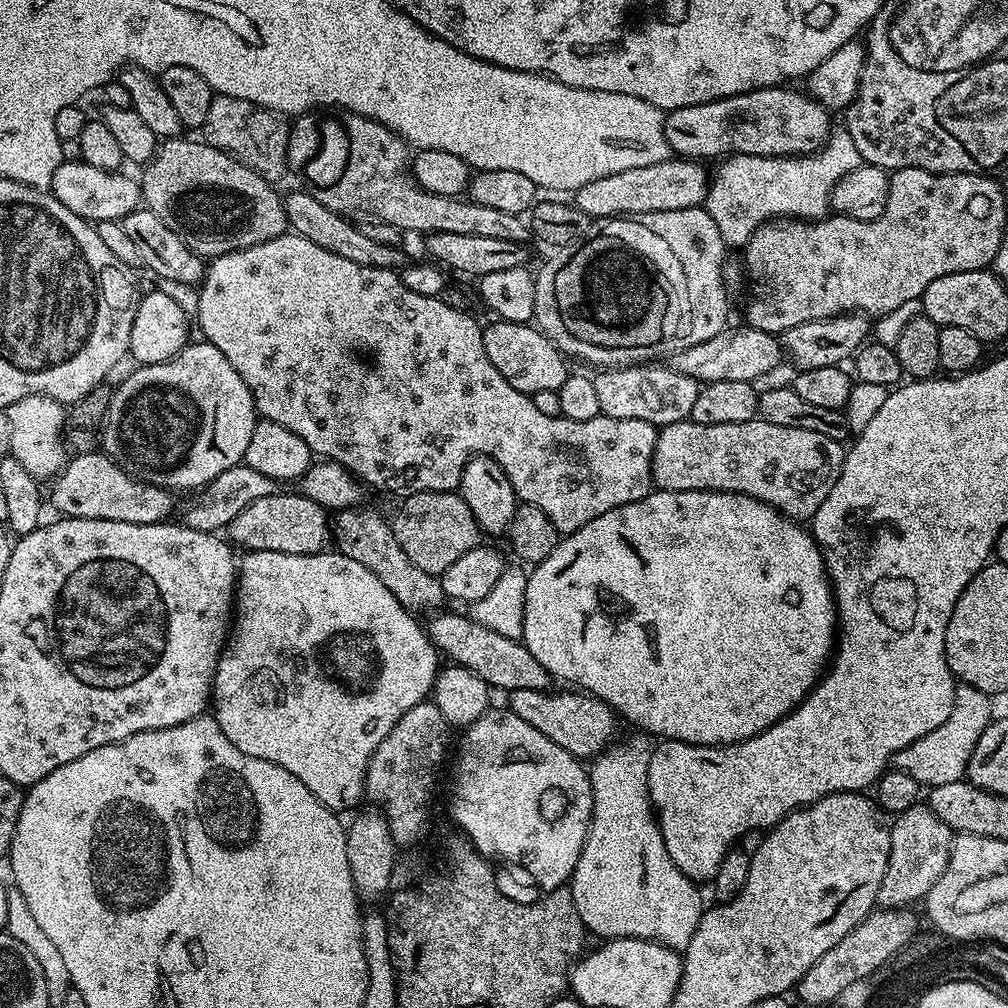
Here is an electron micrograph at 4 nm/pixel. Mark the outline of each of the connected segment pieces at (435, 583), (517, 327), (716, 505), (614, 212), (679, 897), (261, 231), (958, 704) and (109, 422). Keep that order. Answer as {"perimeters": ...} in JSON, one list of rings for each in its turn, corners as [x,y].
{"perimeters":[[[[364,507],[341,508],[335,513],[330,524],[330,532],[334,537],[335,547],[344,555],[354,558],[354,562],[362,562],[362,566],[366,566],[366,570],[370,570],[370,574],[374,574],[378,578],[378,582],[382,582],[382,586],[386,586],[386,590],[390,590],[390,594],[394,594],[394,598],[398,598],[398,602],[403,608],[409,610],[417,610],[416,608],[439,609],[439,604],[445,603],[446,600],[440,585],[440,577],[426,574],[426,570],[414,566],[414,562],[410,562],[409,556],[402,551],[402,546],[398,546],[398,538],[394,538],[391,523],[387,519],[383,520],[374,509]]],[[[499,318],[491,322],[493,324],[483,325],[482,346],[486,348],[486,355],[490,362],[494,362],[498,374],[502,374],[502,378],[506,378],[506,382],[519,392],[529,394],[538,390],[557,392],[570,374],[569,361],[564,353],[540,331],[539,327],[531,323],[519,324]]],[[[653,490],[638,502],[606,510],[606,514],[598,514],[594,522],[586,522],[586,526],[567,533],[556,549],[528,572],[526,582],[522,641],[550,676],[557,681],[565,680],[568,683],[565,685],[606,702],[617,717],[624,719],[625,716],[630,723],[637,724],[641,733],[687,744],[740,744],[777,724],[815,688],[833,655],[837,636],[832,585],[828,583],[828,571],[824,569],[824,559],[811,531],[797,521],[789,520],[766,502],[737,492]]],[[[669,158],[654,166],[638,166],[634,170],[622,170],[622,174],[610,174],[606,178],[594,178],[586,186],[577,188],[574,203],[578,210],[590,218],[605,216],[637,216],[658,214],[662,210],[686,210],[701,207],[708,199],[710,172],[698,160]]],[[[635,735],[629,740],[621,739],[615,746],[605,748],[591,761],[594,806],[584,849],[578,858],[578,866],[572,871],[570,887],[574,906],[578,906],[578,914],[591,935],[593,932],[604,940],[637,936],[639,940],[653,940],[668,948],[683,950],[690,946],[690,938],[694,938],[694,930],[698,930],[706,901],[696,889],[699,888],[697,881],[682,874],[682,870],[674,866],[674,858],[666,854],[660,826],[652,810],[652,800],[648,796],[648,763],[654,744],[647,735]]],[[[183,135],[161,139],[152,159],[143,165],[144,177],[138,180],[143,207],[158,214],[178,238],[200,256],[213,260],[224,253],[272,241],[289,231],[281,193],[276,193],[269,181],[207,142],[184,139]]],[[[960,684],[956,690],[954,706],[950,710],[950,718],[946,718],[946,722],[942,722],[937,729],[930,730],[928,734],[897,752],[894,757],[895,767],[910,774],[910,778],[914,778],[925,789],[965,779],[970,754],[974,754],[978,738],[994,716],[988,704],[991,704],[990,698],[982,690],[974,690],[974,686],[969,684]]],[[[207,342],[199,343],[189,343],[188,347],[183,348],[172,360],[167,360],[161,364],[145,364],[133,367],[133,372],[116,389],[114,387],[111,389],[108,398],[108,410],[98,441],[104,455],[109,456],[127,476],[133,476],[135,480],[141,480],[143,484],[153,484],[159,488],[166,488],[173,494],[188,491],[191,493],[193,490],[199,490],[214,478],[218,478],[218,474],[222,474],[222,470],[230,470],[230,466],[241,463],[246,454],[246,446],[250,446],[250,434],[254,434],[254,426],[258,419],[256,403],[252,400],[250,390],[246,386],[246,382],[242,382],[238,370],[234,370],[234,366],[230,366],[230,362],[226,362],[226,354],[222,354],[222,350],[218,350],[218,346]]]]}

